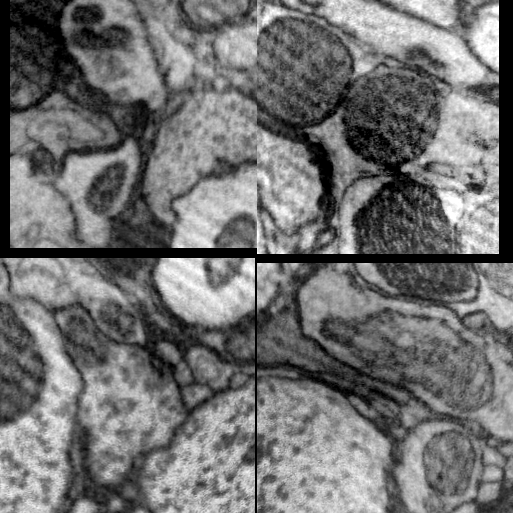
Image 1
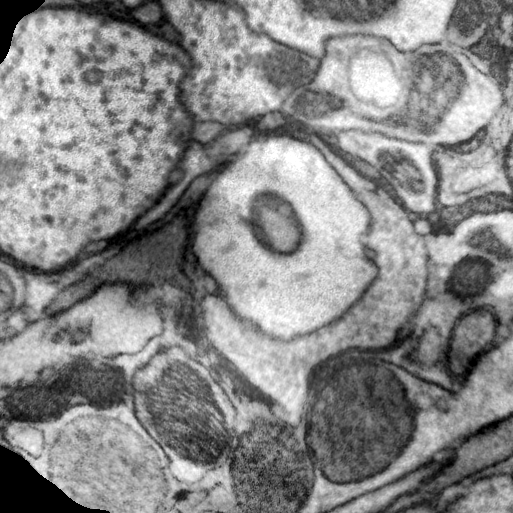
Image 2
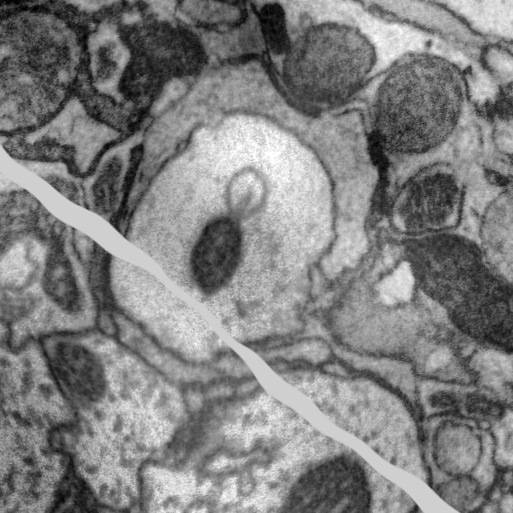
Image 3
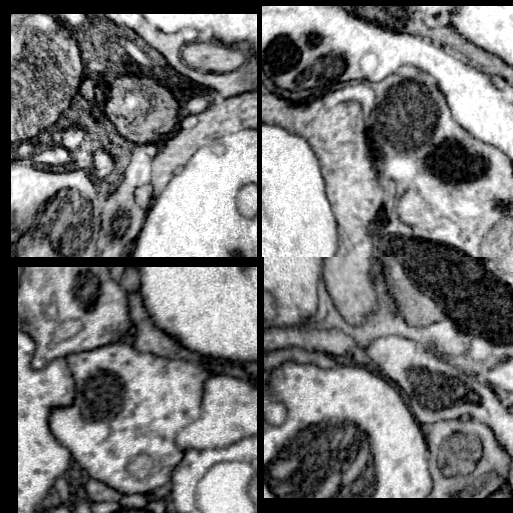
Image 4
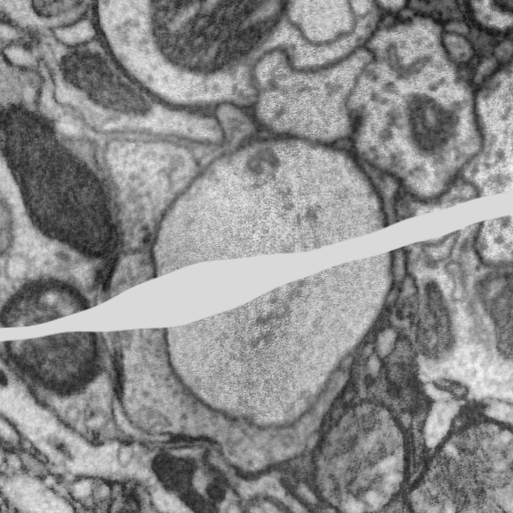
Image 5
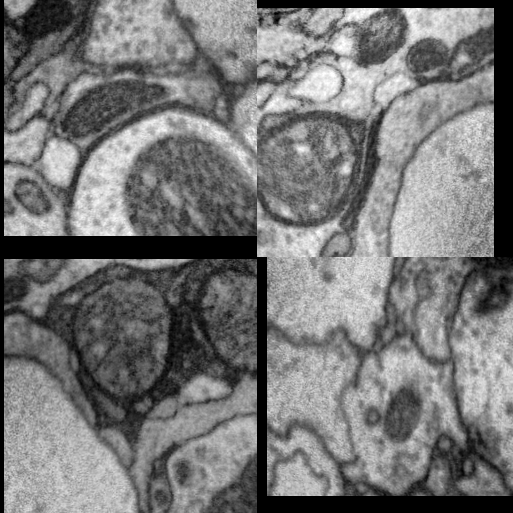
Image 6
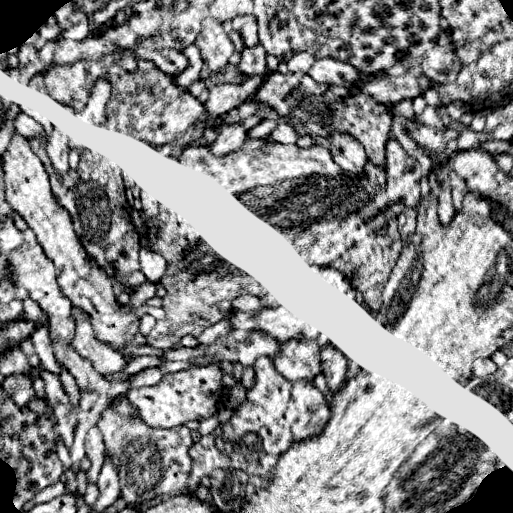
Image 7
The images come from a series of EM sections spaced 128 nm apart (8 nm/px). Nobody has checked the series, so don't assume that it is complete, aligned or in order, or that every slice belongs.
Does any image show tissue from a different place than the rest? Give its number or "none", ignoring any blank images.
7

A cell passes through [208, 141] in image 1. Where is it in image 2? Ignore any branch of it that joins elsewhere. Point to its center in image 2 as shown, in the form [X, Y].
[397, 292]

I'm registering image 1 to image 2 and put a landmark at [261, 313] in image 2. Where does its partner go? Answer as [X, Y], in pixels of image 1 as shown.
[283, 209]

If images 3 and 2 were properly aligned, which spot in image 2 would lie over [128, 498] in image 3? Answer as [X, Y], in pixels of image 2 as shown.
[172, 31]

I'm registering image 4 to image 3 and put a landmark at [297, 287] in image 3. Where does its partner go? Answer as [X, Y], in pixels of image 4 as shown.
[300, 268]

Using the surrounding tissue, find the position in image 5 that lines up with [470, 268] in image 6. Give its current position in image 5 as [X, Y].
[476, 261]

